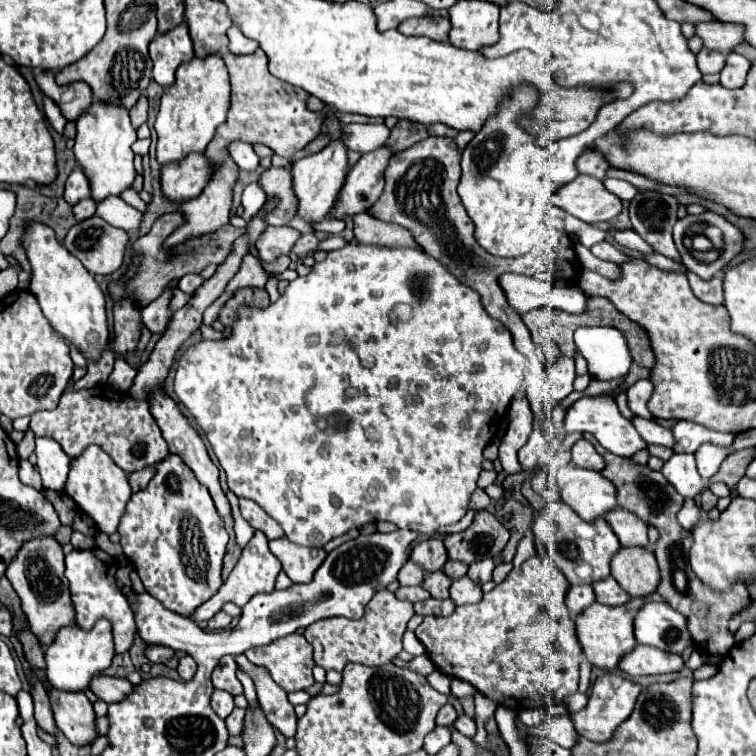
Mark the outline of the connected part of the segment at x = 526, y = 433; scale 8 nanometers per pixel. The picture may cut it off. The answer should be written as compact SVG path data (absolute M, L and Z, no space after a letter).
M512 399L508 407L508 431L502 437L502 443L498 447L498 459L502 463L502 469L512 475L520 471L518 463L518 449L528 441L532 433L532 411L528 399Z

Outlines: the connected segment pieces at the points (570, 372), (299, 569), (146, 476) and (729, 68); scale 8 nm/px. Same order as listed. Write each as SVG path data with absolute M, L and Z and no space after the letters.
M560 357L560 361L550 369L548 373L548 385L550 385L550 399L552 401L562 401L568 397L574 387L576 373L574 373L574 361L568 357Z
M286 537L270 541L270 551L276 555L282 563L284 573L294 581L294 583L308 583L312 581L316 569L322 565L326 551L324 549L314 549L314 547L300 547Z
M146 467L146 469L142 469L142 471L130 473L128 477L130 477L130 487L132 487L132 491L136 493L136 491L140 491L140 489L148 487L150 479L154 477L154 473L156 473L156 469L154 469L154 467Z
M730 53L726 67L720 73L720 83L726 89L740 89L746 83L748 71L750 71L750 61L738 53Z

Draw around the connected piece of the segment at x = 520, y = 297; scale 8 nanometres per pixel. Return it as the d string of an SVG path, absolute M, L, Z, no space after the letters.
M504 273L500 275L500 287L508 299L508 305L524 315L538 307L554 307L566 313L582 313L586 309L586 295L578 287L558 287L552 281L538 281L528 275Z

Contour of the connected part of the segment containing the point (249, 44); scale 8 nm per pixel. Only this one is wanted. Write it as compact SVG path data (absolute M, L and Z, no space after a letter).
M236 25L228 29L228 37L230 37L230 51L236 55L248 55L258 49L258 43L252 39L246 39L244 33Z

